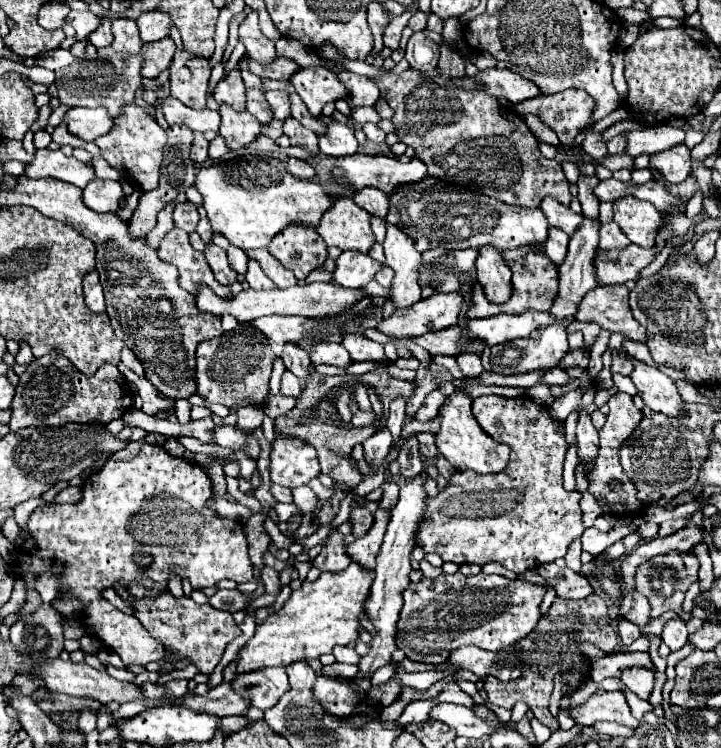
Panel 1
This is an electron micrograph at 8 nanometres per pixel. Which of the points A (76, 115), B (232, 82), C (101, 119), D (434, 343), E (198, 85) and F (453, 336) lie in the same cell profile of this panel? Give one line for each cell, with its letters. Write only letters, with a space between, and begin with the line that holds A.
A C
B
D F
E

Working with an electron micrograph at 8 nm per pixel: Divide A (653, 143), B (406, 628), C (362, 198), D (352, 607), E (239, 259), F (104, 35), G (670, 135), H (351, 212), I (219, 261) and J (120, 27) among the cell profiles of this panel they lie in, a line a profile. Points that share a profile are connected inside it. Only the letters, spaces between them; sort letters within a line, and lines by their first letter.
A G
B
C
D
E
F
H
I
J

